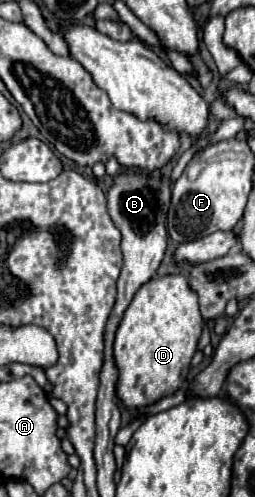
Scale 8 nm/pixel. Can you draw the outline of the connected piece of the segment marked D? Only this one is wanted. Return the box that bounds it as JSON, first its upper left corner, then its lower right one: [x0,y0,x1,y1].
[113,275,203,407]

